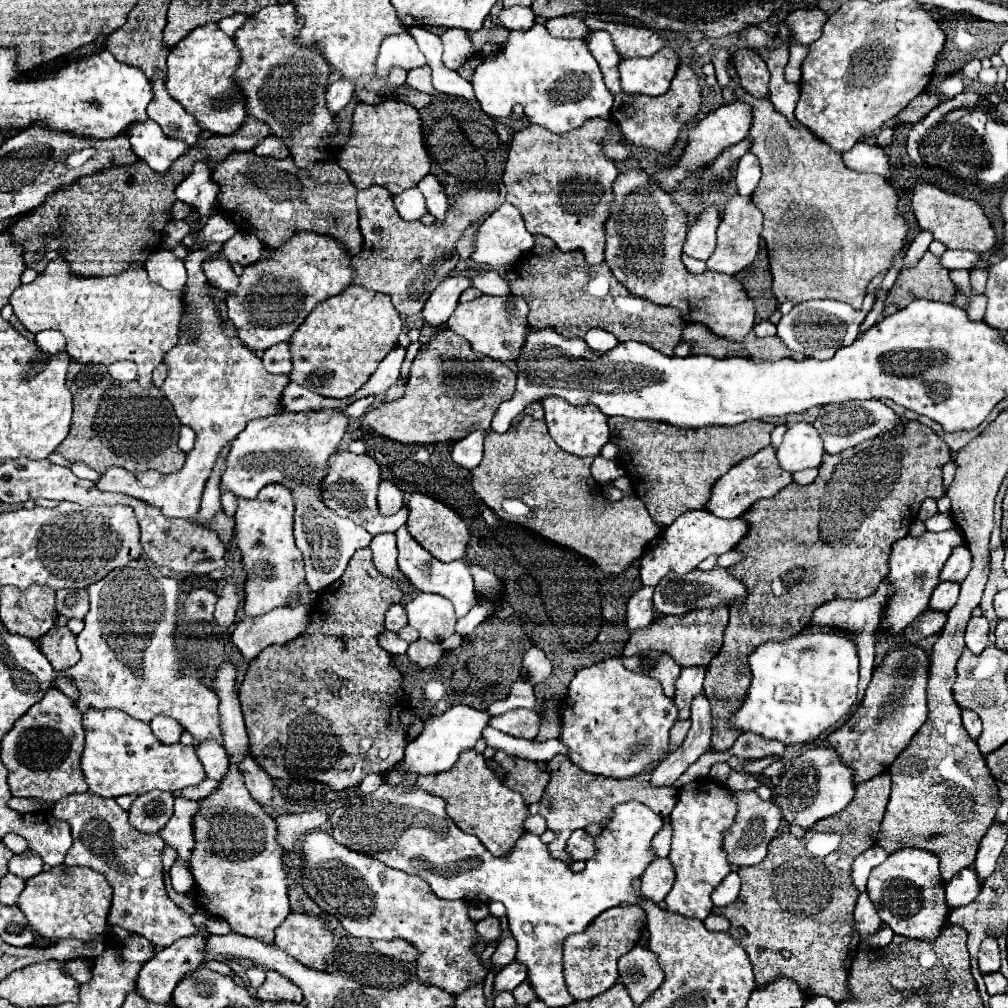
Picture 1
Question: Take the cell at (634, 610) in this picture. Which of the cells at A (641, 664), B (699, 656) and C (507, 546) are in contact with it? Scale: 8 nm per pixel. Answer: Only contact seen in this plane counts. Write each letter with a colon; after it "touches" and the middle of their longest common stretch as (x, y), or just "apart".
A: apart
B: touches (643, 627)
C: touches (625, 609)

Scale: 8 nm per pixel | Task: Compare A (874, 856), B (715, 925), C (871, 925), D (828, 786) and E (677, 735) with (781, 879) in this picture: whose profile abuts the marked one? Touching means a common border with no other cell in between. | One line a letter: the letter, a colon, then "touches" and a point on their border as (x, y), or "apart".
A: touches (853, 863)
B: touches (724, 916)
C: touches (854, 921)
D: touches (838, 812)
E: apart

